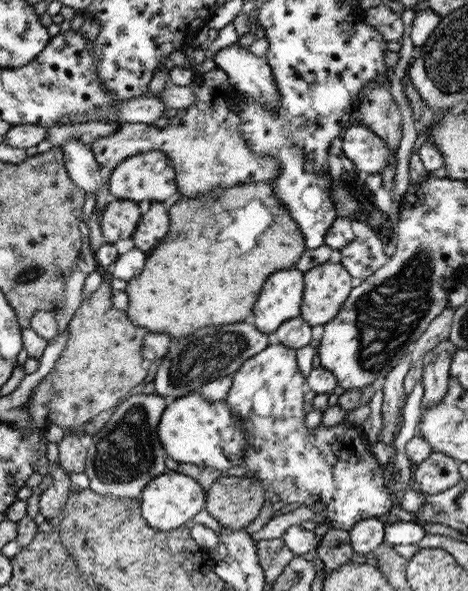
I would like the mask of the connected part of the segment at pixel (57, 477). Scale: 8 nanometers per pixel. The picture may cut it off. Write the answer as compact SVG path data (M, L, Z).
M58 461L49 462L49 472L53 483L40 495L40 512L49 520L61 515L68 496L71 493L72 482L69 475Z

